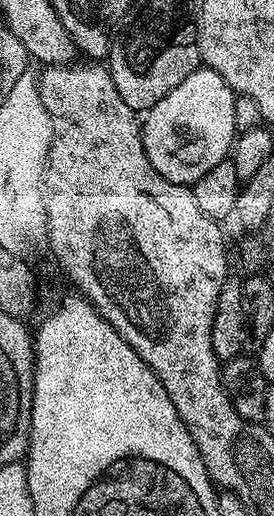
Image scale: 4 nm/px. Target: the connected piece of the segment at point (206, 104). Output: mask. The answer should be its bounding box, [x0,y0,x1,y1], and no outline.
[141,66,238,185]

